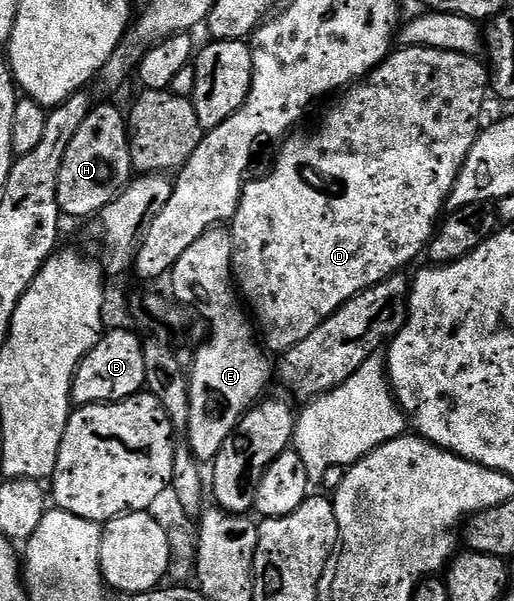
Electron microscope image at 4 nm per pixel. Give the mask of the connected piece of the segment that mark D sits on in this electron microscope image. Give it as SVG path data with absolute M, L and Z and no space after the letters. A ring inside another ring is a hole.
M424 47L395 48L365 79L347 88L339 96L343 97L339 99L338 106L319 123L315 133L295 132L285 138L286 146L283 147L274 170L267 177L258 177L255 181L254 178L247 180L242 188L242 198L236 215L228 225L232 243L230 268L237 292L248 306L260 330L261 340L271 354L286 354L289 349L296 347L296 343L308 339L308 335L312 335L312 331L316 331L316 327L320 327L320 323L324 323L324 319L328 319L348 299L352 299L357 293L363 293L365 289L379 285L381 281L396 273L403 272L407 268L405 265L412 264L421 253L423 256L427 252L430 239L446 209L446 200L456 183L456 175L460 175L460 167L464 167L464 159L468 159L468 151L472 151L472 143L476 143L480 132L478 120L482 117L482 104L486 101L486 93L488 97L488 69L480 62L478 57L460 55L456 51L436 51ZM301 165L306 169L315 169L320 176L327 177L330 181L338 181L338 193L325 193L324 190L317 189L312 182L306 181Z

